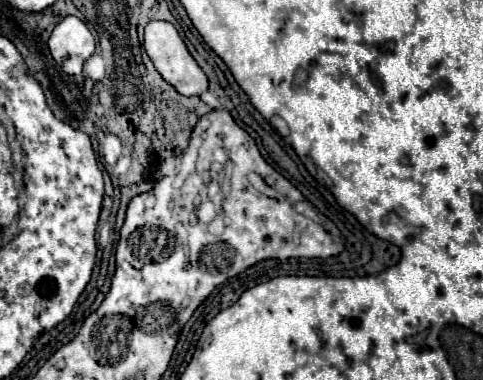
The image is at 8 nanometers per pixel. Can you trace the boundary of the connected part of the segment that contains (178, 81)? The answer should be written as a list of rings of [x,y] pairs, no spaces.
[[[151,21],[145,27],[145,51],[149,59],[153,61],[155,69],[161,73],[161,77],[171,83],[181,95],[201,95],[209,89],[209,79],[203,73],[203,69],[197,65],[197,61],[191,57],[185,41],[177,33],[177,29],[169,21]]]

